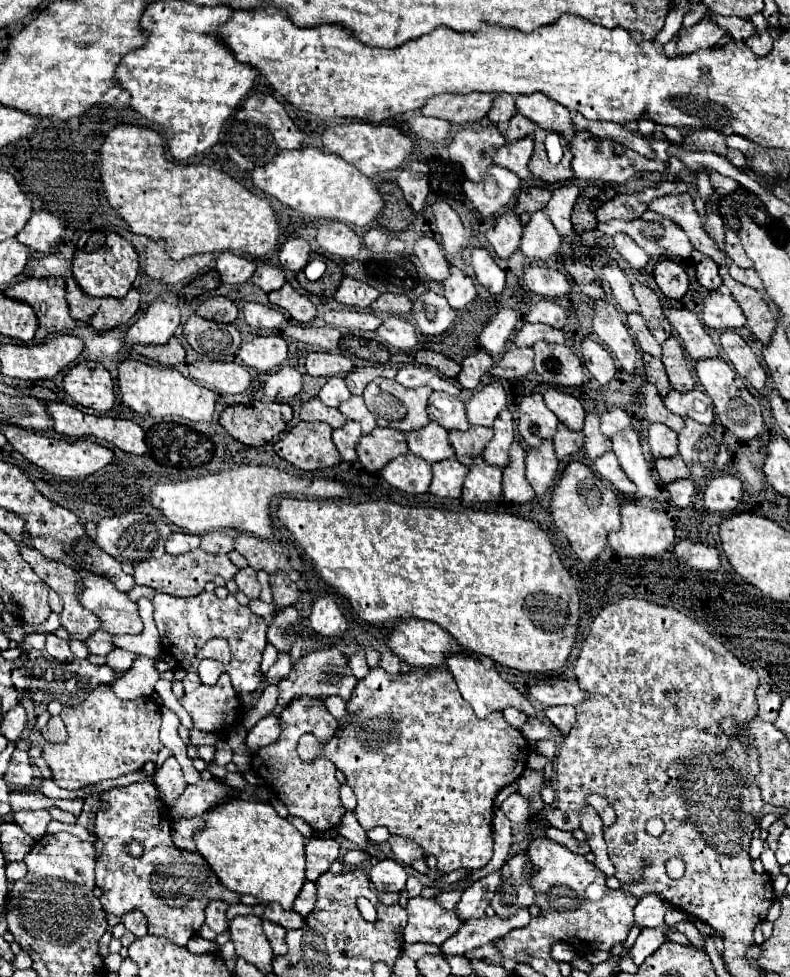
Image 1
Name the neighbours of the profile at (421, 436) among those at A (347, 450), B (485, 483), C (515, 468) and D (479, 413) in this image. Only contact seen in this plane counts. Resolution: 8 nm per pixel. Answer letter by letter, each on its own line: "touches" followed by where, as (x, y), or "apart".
A: apart
B: apart
C: apart
D: apart

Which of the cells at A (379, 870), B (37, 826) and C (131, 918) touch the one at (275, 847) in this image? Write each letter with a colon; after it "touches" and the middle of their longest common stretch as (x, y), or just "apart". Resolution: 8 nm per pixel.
A: apart
B: apart
C: apart

